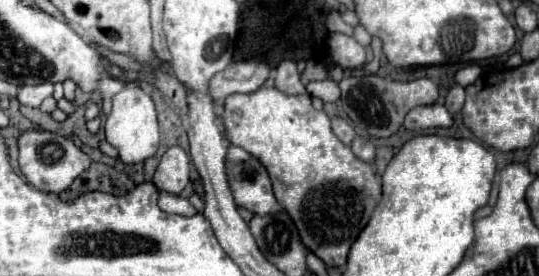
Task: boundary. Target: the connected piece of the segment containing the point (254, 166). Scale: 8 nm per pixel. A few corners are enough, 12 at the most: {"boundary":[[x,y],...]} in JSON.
{"boundary":[[229,146],[225,172],[237,206],[281,212],[255,156]]}

